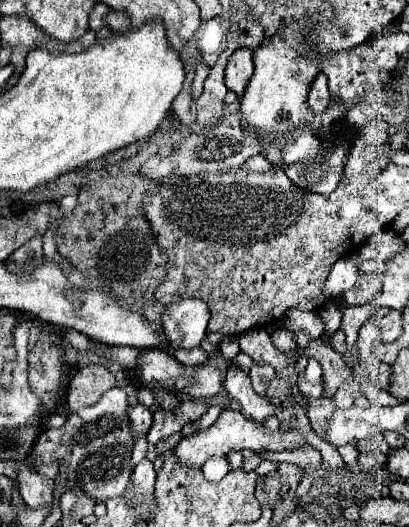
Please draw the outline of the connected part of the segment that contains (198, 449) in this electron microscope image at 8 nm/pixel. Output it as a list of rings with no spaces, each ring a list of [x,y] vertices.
[[[225,410],[211,428],[195,434],[191,438],[183,438],[175,446],[175,454],[179,456],[179,460],[183,460],[183,464],[203,466],[209,456],[227,456],[231,450],[249,448],[253,452],[283,452],[283,450],[297,450],[303,446],[307,446],[303,430],[295,428],[295,430],[283,432],[283,436],[281,436],[281,432],[269,432],[263,424],[243,418],[243,414],[239,410]]]

